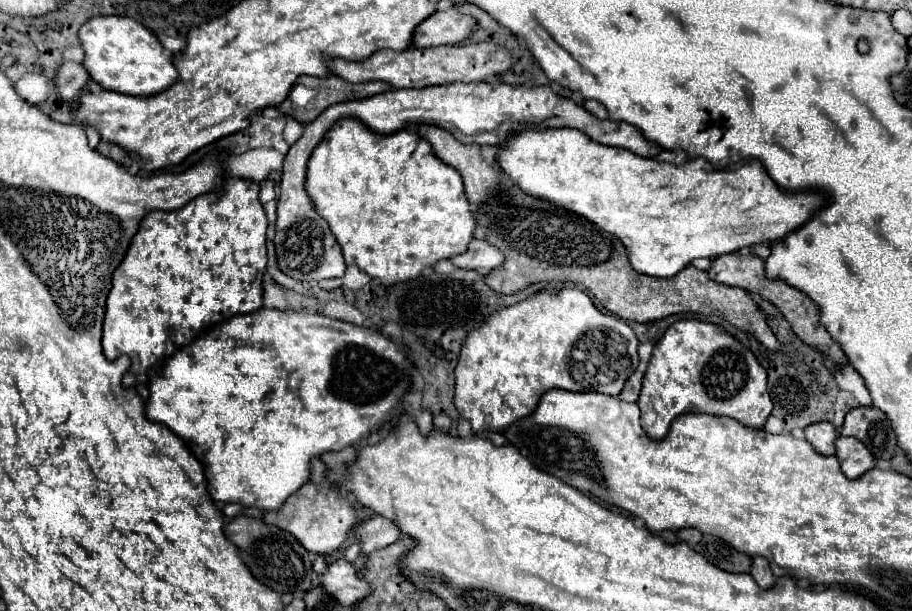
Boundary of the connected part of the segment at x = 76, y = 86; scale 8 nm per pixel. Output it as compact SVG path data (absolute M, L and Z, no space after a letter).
M67 62L61 64L55 76L55 86L57 86L57 94L63 102L73 102L85 88L89 80L87 70L83 68L83 64L77 62Z

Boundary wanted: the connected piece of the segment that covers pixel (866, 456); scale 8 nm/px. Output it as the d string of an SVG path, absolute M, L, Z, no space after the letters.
M839 436L835 440L835 456L841 462L841 470L847 478L859 478L867 470L875 466L875 458L871 458L871 452L867 446L863 446L855 438Z

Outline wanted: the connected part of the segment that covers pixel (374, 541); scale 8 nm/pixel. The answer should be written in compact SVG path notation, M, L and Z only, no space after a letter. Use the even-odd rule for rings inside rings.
M371 516L371 518L363 520L361 524L355 526L353 532L361 544L361 554L371 554L373 550L389 546L397 538L403 536L399 532L399 528L383 516Z

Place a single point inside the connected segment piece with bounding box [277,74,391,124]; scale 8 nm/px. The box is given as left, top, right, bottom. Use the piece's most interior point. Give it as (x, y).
(331, 90)

